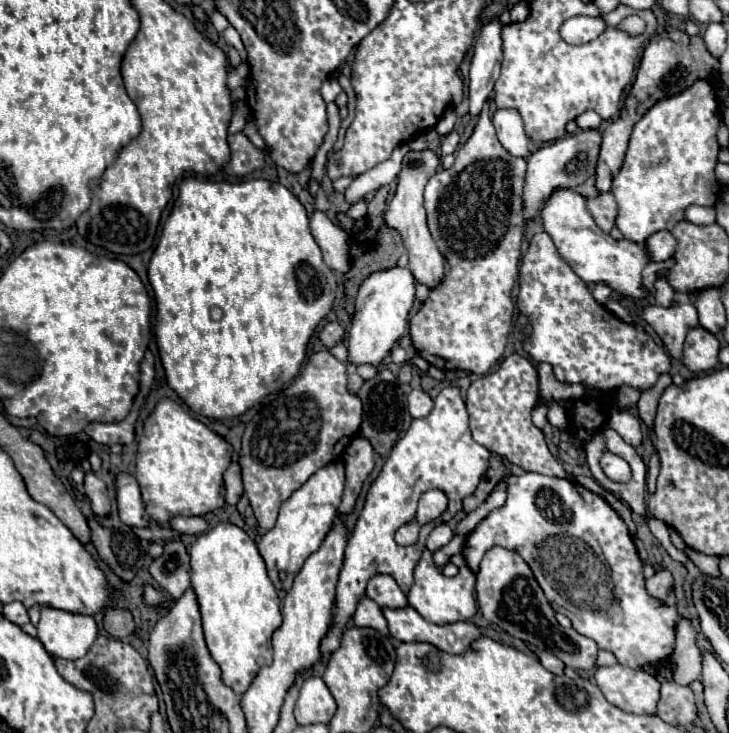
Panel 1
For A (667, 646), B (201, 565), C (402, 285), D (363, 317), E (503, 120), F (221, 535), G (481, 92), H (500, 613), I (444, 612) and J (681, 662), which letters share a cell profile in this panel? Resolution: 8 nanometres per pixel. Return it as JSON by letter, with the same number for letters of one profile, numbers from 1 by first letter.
{"A":1,"B":2,"C":3,"D":3,"E":4,"F":2,"G":5,"H":6,"I":7,"J":8}

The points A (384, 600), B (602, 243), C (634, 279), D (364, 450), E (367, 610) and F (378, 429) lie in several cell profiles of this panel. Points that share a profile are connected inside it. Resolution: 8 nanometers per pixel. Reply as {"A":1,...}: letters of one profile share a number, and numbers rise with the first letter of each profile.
{"A":1,"B":2,"C":2,"D":3,"E":4,"F":5}

